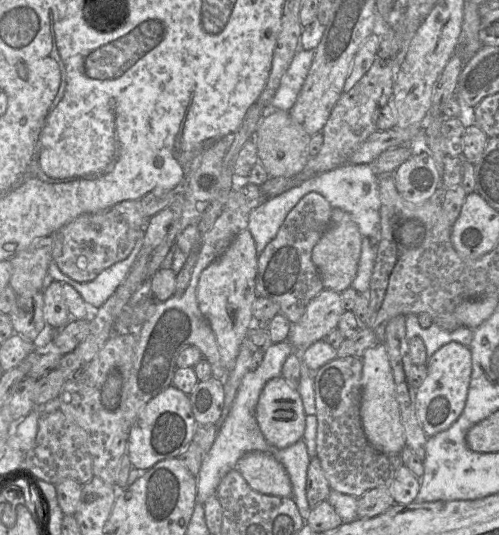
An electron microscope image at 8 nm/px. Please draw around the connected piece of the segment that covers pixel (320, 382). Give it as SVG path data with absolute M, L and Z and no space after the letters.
M336 358L322 366L314 379L317 418L316 457L330 489L356 498L377 487L388 487L401 466L400 454L383 454L368 442L360 418L362 360Z

